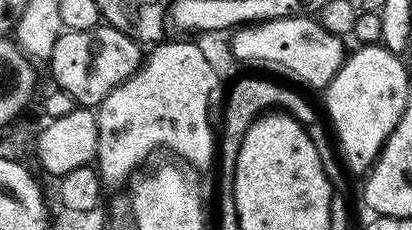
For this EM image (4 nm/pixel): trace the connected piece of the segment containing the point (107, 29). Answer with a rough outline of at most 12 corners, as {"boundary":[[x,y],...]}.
{"boundary":[[105,23],[67,29],[48,62],[75,106],[96,107],[144,49]]}

